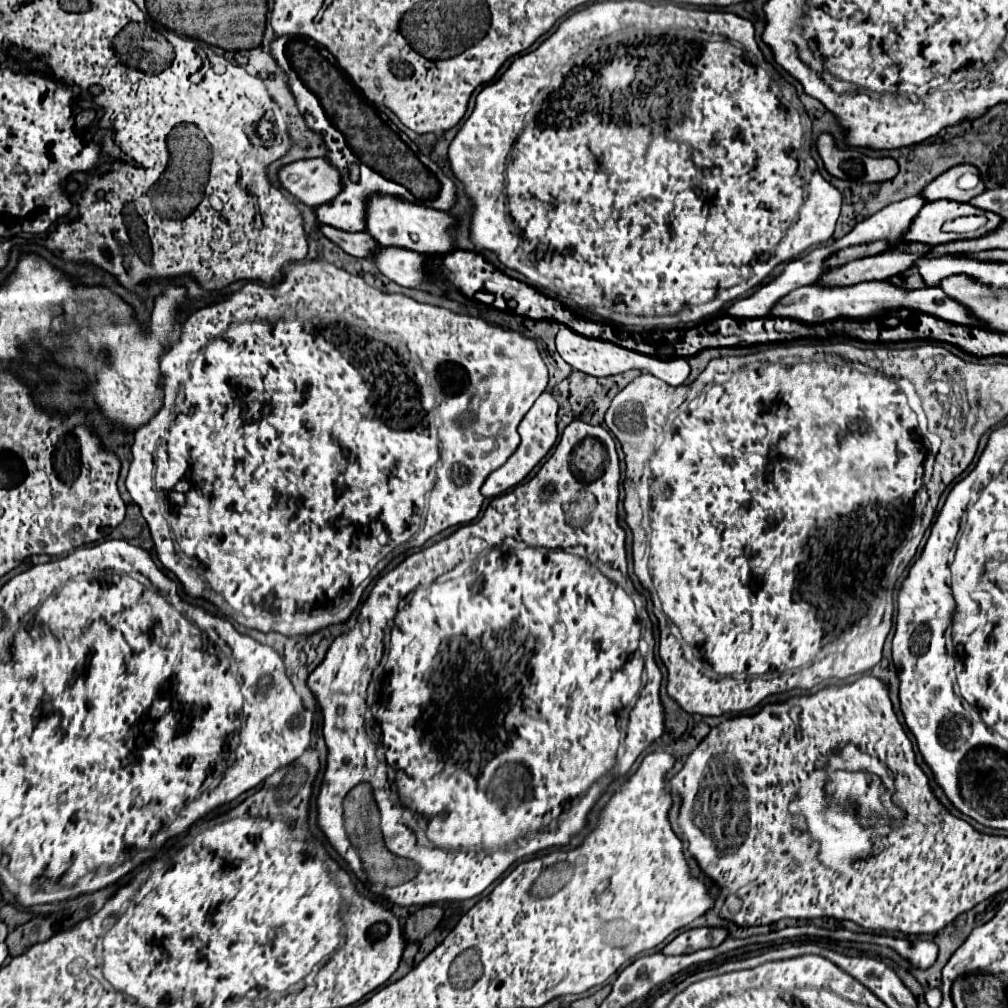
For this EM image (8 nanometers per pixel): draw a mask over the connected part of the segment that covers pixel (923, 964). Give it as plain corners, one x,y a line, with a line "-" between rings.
894,939
892,945
894,945
894,951
898,955
902,955
904,959
908,959
918,969
932,967
934,961
936,961
936,955
938,955
938,947
932,941
920,941
918,947
912,947
912,943
908,943
908,941

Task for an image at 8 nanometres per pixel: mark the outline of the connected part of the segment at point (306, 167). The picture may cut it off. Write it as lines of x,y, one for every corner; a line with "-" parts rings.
322,157
282,165
278,179
288,193
310,207
330,203
342,189
338,169

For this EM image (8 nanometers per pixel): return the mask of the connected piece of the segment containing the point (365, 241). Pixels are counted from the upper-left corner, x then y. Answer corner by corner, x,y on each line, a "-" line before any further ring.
320,223
320,231
332,243
336,243
338,247
342,247
346,253
350,253
354,257
370,257
376,247
376,241
366,231
364,233
344,233
344,231
332,229
330,225
324,225
324,223

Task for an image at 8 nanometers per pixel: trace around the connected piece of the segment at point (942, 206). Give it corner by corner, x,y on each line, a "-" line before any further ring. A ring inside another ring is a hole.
930,201
924,205
924,209
916,215
912,221
910,229
906,231
906,239
914,243
926,243
926,245
942,245
958,239
976,239
982,237
978,229
972,231
962,231
962,233
952,233
944,231
942,227
948,221
960,219
960,217
986,217
984,209
976,209
972,203
958,203
958,201

